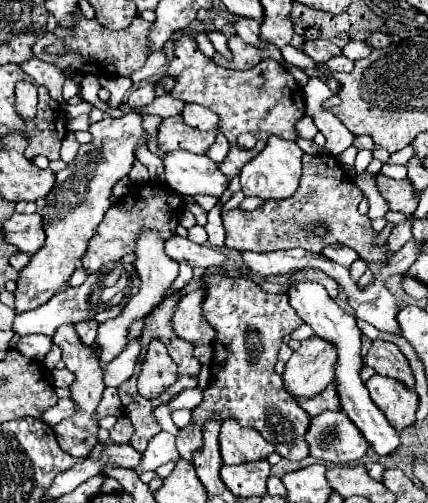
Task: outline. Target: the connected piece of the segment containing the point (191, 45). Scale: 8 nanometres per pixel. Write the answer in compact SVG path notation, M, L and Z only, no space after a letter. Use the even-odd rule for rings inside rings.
M183 35L173 43L175 43L175 53L165 71L165 77L175 79L175 85L169 91L169 95L183 103L203 105L219 117L217 127L231 143L231 151L219 163L219 171L223 171L223 175L227 175L229 181L241 173L241 167L245 163L249 163L255 155L263 151L267 137L279 135L289 141L297 141L299 135L295 125L305 115L303 89L279 61L265 59L251 71L233 71L233 69L223 69L215 65L209 57L205 57L199 51L195 39L189 35ZM247 131L257 137L257 145L251 151L243 151L237 147L237 137Z

